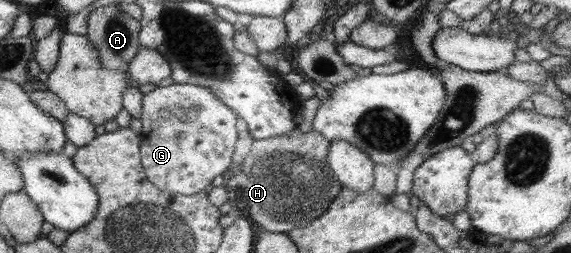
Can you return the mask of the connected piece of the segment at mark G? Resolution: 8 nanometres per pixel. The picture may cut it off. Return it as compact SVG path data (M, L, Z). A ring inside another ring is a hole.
M170 84L143 94L140 160L146 178L158 190L190 196L214 185L230 164L236 119L212 92L191 84Z

